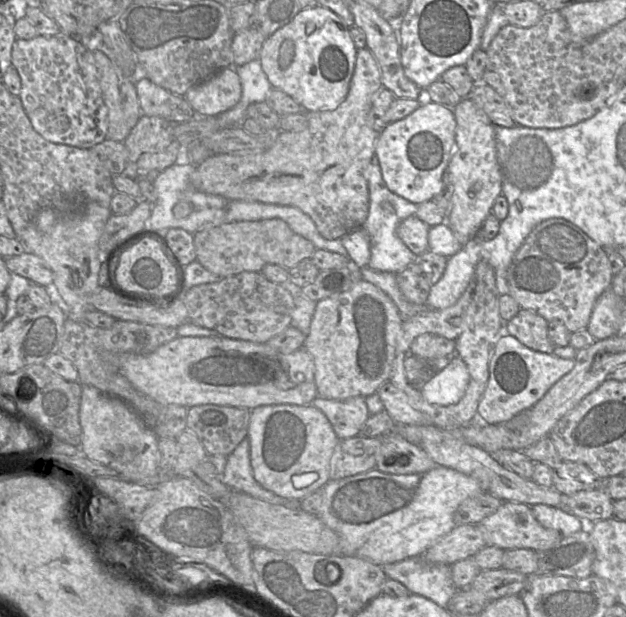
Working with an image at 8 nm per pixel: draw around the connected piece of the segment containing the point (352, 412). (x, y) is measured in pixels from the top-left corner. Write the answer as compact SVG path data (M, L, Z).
M317 396L311 403L327 417L340 440L360 434L370 416L364 397L346 400L328 400Z

